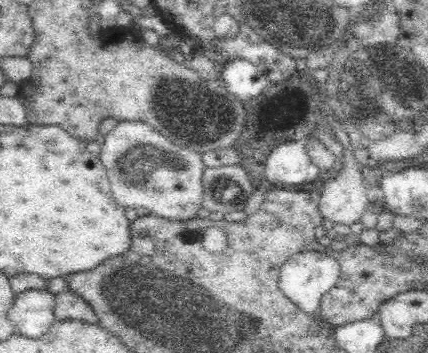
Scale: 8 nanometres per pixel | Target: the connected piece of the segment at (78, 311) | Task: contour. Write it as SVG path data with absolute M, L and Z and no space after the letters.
M63 291L54 295L55 307L54 318L59 321L63 319L81 319L87 323L98 323L97 314L93 311L91 304L73 291Z

